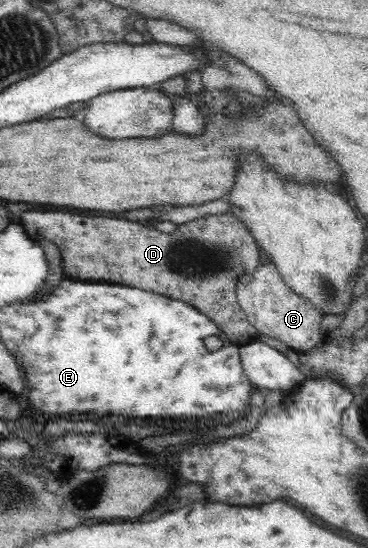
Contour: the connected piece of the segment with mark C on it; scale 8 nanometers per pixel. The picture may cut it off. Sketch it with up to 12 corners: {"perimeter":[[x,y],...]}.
{"perimeter":[[266,255],[237,278],[258,334],[296,353],[327,336],[323,317]]}

